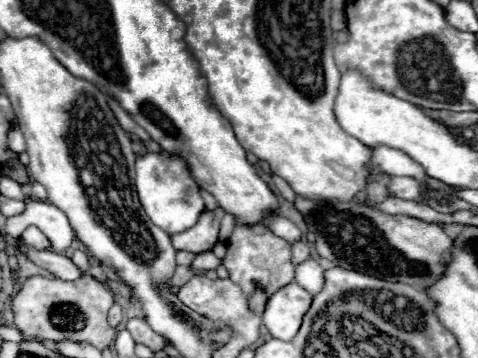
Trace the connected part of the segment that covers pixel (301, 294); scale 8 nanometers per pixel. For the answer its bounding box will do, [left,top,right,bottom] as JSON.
[262,282,314,340]

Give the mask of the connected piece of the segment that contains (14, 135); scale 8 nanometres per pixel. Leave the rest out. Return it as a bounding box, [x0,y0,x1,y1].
[8,126,26,152]

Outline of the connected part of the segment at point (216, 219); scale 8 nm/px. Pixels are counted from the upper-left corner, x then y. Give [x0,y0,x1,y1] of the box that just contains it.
[172,208,224,254]

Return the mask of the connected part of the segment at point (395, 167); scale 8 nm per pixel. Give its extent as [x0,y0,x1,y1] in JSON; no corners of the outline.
[372,146,450,188]

